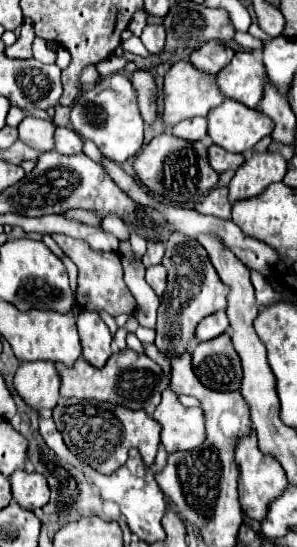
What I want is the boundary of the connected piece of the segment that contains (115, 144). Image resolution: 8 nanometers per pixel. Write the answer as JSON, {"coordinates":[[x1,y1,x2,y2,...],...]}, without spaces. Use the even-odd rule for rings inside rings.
{"coordinates":[[112,74,94,84,94,88,84,90,74,106,72,106,72,116,70,116,72,128,82,134,84,138,92,140,98,150,110,158,112,162,122,164,124,160,132,158,138,154,142,148,144,140,144,120,138,112,136,104,136,94,130,84,130,80,124,74]]}

